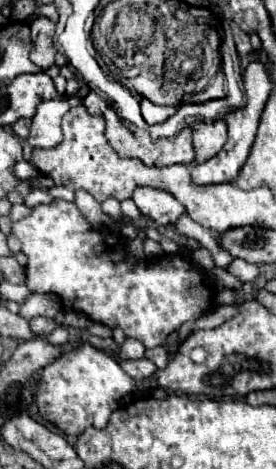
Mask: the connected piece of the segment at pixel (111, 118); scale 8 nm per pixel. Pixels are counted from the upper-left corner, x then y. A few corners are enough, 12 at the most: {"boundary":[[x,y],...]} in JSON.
{"boundary":[[111,106],[105,136],[147,166],[193,164],[191,128],[173,140],[129,130]]}

